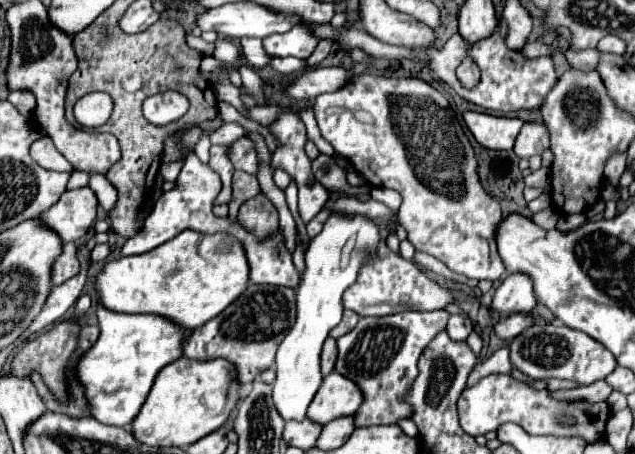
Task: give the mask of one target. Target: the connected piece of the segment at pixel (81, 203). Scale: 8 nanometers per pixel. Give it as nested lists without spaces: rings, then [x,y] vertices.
[[[88,186],[67,190],[53,208],[35,216],[35,222],[57,232],[63,242],[77,242],[97,220],[97,207],[97,197]]]

